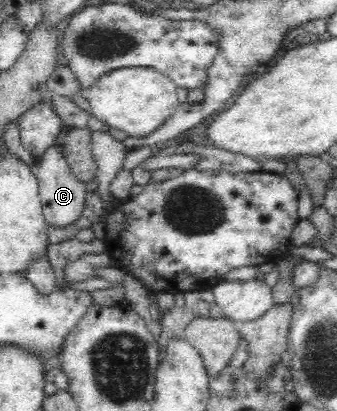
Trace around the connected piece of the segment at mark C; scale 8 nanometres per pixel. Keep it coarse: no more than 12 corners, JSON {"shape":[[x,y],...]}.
{"shape":[[61,146],[37,159],[46,222],[76,222],[88,185],[74,176]]}

